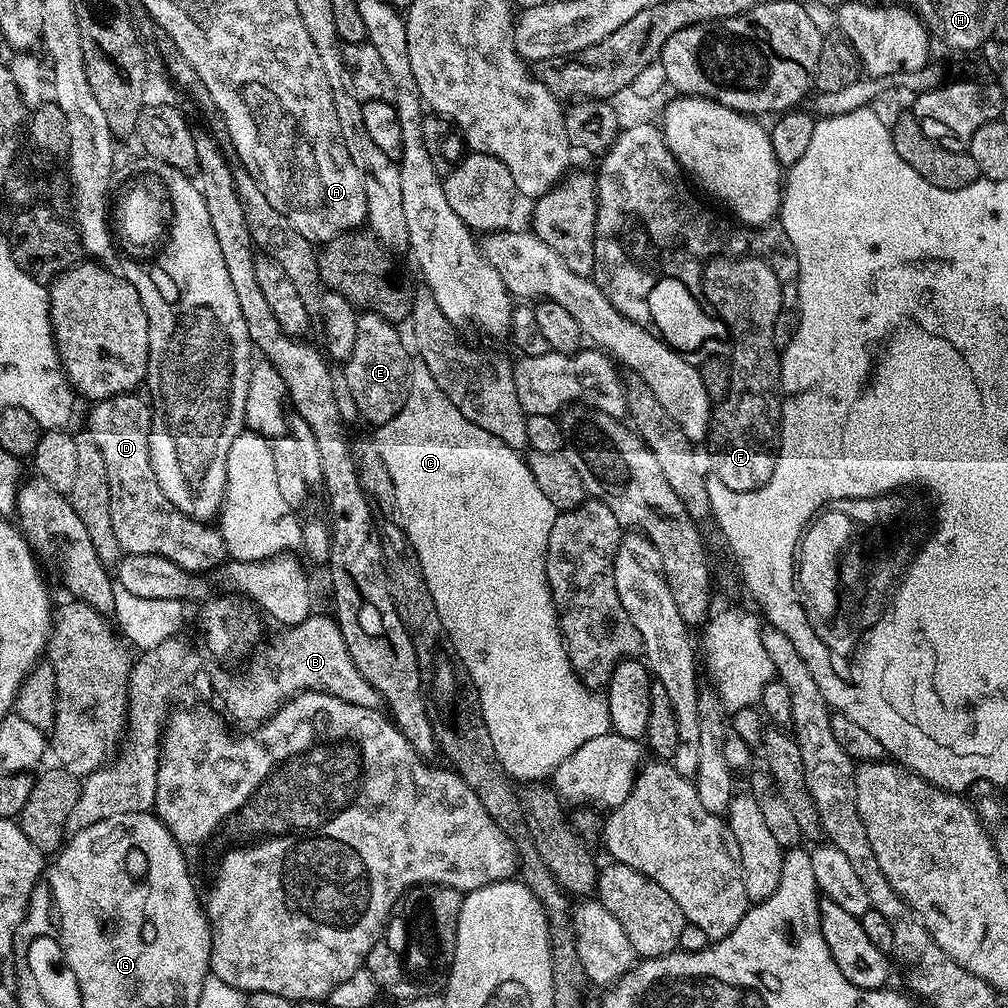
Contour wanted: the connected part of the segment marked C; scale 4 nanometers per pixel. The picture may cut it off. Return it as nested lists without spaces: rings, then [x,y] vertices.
[[[430,370],[416,372],[416,376],[408,373],[408,396],[404,405],[394,419],[375,429],[374,443],[378,454],[384,463],[384,471],[390,481],[394,512],[402,525],[408,541],[414,546],[418,554],[418,562],[422,562],[422,574],[426,578],[426,586],[430,590],[430,598],[434,598],[434,606],[438,610],[438,618],[442,618],[442,626],[446,630],[448,640],[456,651],[456,657],[464,664],[468,677],[472,680],[472,687],[480,695],[480,709],[482,718],[486,722],[486,730],[490,730],[490,742],[494,742],[494,754],[500,760],[505,773],[513,781],[540,782],[551,777],[553,770],[578,746],[586,746],[590,738],[598,738],[606,734],[612,727],[608,701],[599,691],[585,688],[584,683],[576,677],[576,671],[570,666],[570,660],[564,649],[564,639],[560,636],[560,622],[556,619],[556,607],[552,605],[550,586],[546,578],[546,546],[550,542],[550,526],[554,526],[558,515],[556,507],[542,494],[538,482],[534,482],[534,474],[530,474],[525,459],[506,446],[494,434],[486,434],[482,426],[474,426],[474,422],[467,420],[442,394],[438,382],[432,384],[434,378],[428,380]]]

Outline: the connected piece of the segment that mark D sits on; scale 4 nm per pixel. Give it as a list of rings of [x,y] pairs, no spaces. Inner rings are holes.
[[[140,394],[111,396],[105,400],[97,400],[88,412],[86,431],[94,438],[98,450],[102,450],[102,458],[106,461],[106,482],[110,482],[110,519],[114,521],[114,534],[127,555],[160,555],[193,574],[219,569],[229,559],[228,551],[219,527],[208,522],[201,522],[182,514],[162,494],[158,486],[158,478],[154,476],[150,462],[150,430],[152,429],[152,409],[149,401]]]

